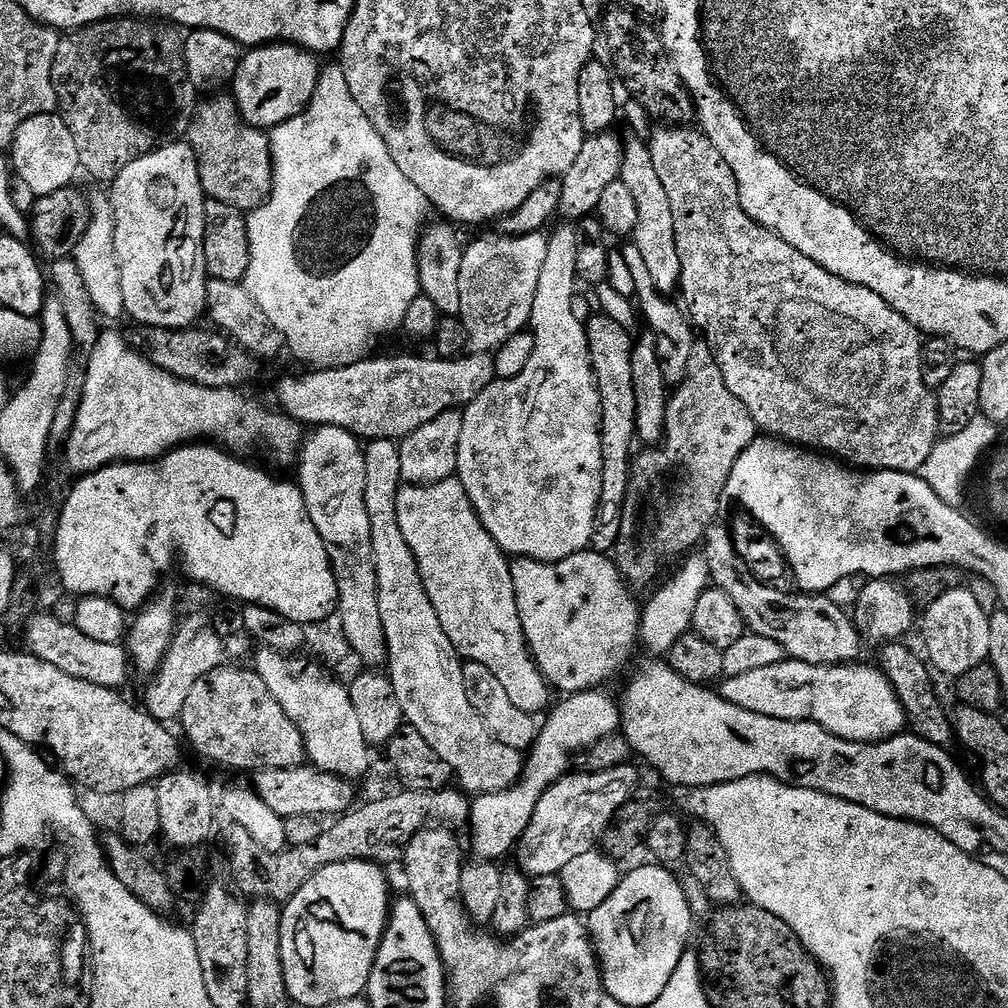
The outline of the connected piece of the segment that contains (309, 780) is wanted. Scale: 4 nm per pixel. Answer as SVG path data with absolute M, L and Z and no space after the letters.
M311 766L299 768L263 768L255 773L254 789L261 796L262 801L276 813L276 815L295 818L298 814L306 814L317 818L336 818L353 807L353 785L343 776L335 776L329 772L322 772Z

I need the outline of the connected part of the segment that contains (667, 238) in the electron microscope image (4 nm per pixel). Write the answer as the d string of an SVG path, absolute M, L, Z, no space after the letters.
M644 158L640 172L636 168L625 167L622 179L626 186L630 186L634 202L638 202L638 220L634 233L638 254L642 254L654 286L665 294L675 293L680 283L680 259L674 234L674 214L670 214L670 202L666 198L666 190L662 190L662 178L658 178L651 159Z

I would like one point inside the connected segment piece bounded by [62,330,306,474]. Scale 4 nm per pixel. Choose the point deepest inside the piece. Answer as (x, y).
(132, 411)

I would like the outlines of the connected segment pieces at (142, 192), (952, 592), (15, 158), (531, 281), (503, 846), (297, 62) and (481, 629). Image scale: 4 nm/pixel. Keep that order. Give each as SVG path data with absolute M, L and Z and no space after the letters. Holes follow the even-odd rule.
M168 142L159 148L155 148L150 154L146 154L142 158L138 158L134 162L130 162L130 166L126 166L126 170L122 170L122 174L118 174L116 180L111 181L110 188L112 188L112 196L110 195L110 203L112 206L112 217L116 225L114 226L114 246L116 247L116 257L118 258L118 270L120 271L120 285L122 286L122 298L124 299L124 311L130 317L140 323L144 328L190 328L197 323L196 319L200 315L205 315L208 303L206 302L206 290L208 289L208 281L210 279L208 268L206 267L206 258L204 257L204 222L206 219L206 195L202 186L202 178L199 177L199 163L196 161L194 150L187 142Z
M967 587L948 589L923 615L924 644L928 647L929 656L927 659L937 673L945 672L949 678L955 678L987 661L990 654L989 617L979 607Z
M59 114L32 116L22 122L10 145L10 163L14 176L25 181L38 198L69 187L76 172L81 171L74 134L70 134L64 117Z
M531 232L525 236L484 236L464 249L462 266L458 274L460 295L459 321L464 325L468 352L492 352L500 348L514 334L529 327L534 310L534 294L538 294L538 278L542 278L542 262L546 262L548 236L544 232Z
M593 690L590 692L573 692L563 697L564 701L553 710L548 716L548 721L541 723L538 728L538 735L535 744L532 745L524 761L524 774L522 779L513 786L501 792L486 792L477 795L471 801L472 818L472 848L477 857L482 860L499 861L499 856L504 856L513 851L524 837L526 826L530 826L530 818L534 818L534 810L542 798L544 791L552 784L557 784L569 771L568 759L575 752L584 752L587 748L595 746L599 740L612 736L621 731L620 705L617 697L607 696L604 690Z
M277 42L243 53L230 90L243 120L255 128L271 130L308 107L320 77L321 65L313 53L295 44Z
M453 478L439 480L437 484L427 486L404 484L396 499L396 509L402 538L414 554L422 586L434 606L434 614L438 614L438 622L442 622L442 630L446 630L446 638L450 638L450 642L465 661L489 668L498 678L498 682L506 686L518 710L539 713L539 708L548 700L550 688L540 675L540 669L536 667L524 639L518 602L514 594L512 565L509 557L500 551L494 538L490 538L490 534L482 526L462 482L459 478ZM520 692L529 692L532 696L524 697Z

